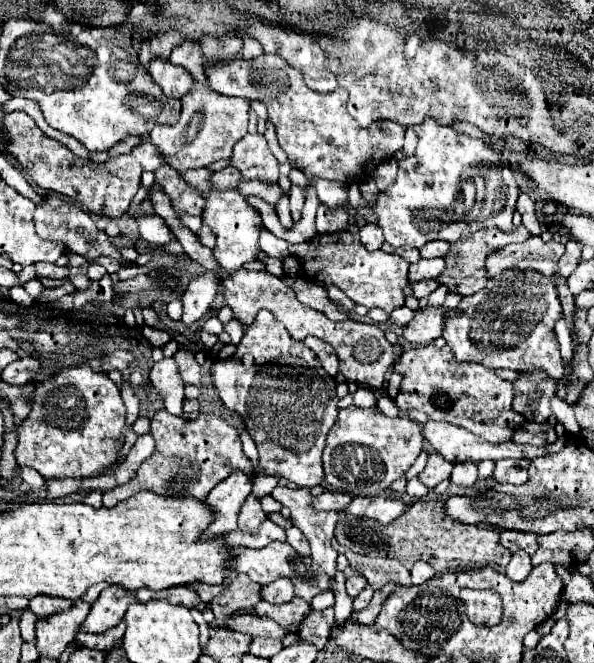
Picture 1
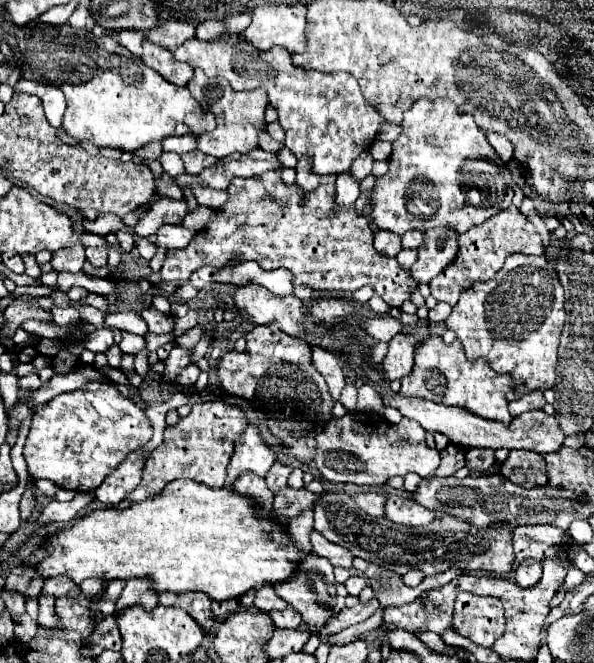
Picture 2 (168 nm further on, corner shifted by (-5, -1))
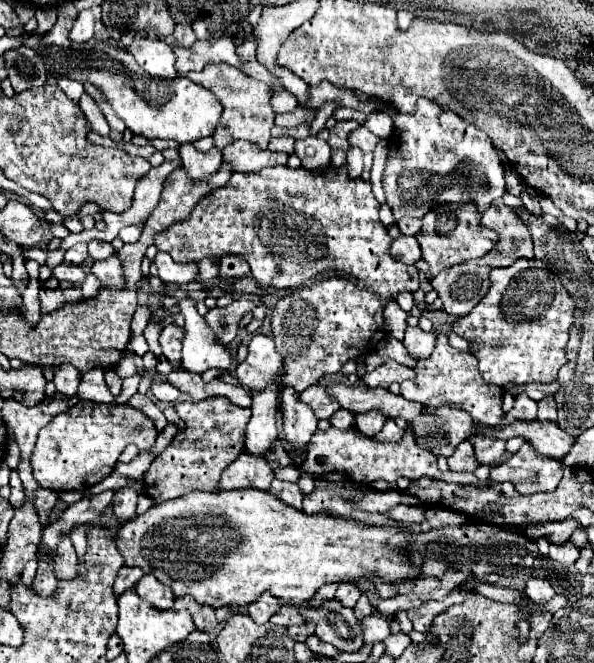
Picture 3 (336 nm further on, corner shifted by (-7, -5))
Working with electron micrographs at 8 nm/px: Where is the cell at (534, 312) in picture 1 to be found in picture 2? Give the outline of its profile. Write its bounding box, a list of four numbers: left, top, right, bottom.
[445,254,565,390]

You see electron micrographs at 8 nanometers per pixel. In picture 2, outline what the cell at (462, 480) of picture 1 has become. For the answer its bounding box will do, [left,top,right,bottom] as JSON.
[465,448,495,474]

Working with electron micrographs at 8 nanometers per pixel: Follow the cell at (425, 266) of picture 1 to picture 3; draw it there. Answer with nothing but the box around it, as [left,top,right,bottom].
[417,206,497,278]

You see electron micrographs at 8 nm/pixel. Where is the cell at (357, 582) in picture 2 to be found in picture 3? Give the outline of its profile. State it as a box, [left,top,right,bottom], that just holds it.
[335,582,361,608]

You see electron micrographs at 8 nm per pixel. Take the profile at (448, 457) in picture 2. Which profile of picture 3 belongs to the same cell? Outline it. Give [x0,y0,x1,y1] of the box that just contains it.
[447,442,479,472]

